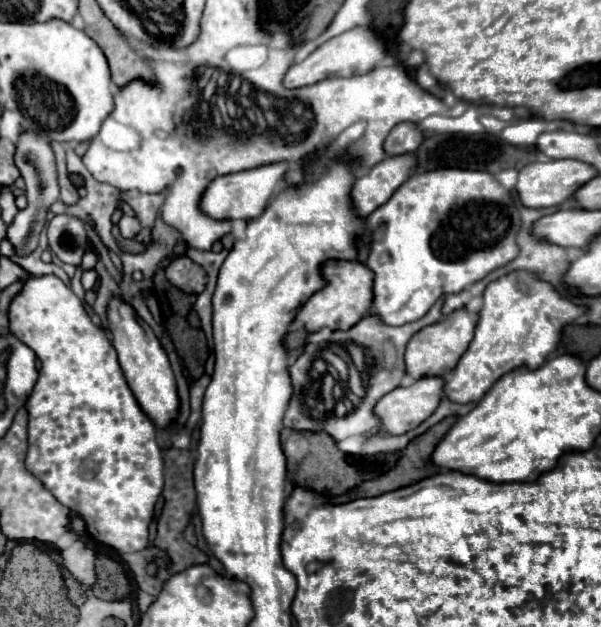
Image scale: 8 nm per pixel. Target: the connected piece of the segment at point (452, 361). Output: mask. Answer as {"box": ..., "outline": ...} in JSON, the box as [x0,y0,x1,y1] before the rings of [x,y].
{"box":[406,308,478,380],"outline":[[[464,308],[452,312],[448,320],[436,322],[432,326],[422,328],[412,336],[412,340],[406,346],[406,374],[412,376],[414,380],[424,378],[424,376],[446,376],[448,372],[454,370],[458,364],[458,358],[466,352],[466,346],[470,344],[470,338],[474,338],[474,328],[476,328],[478,316],[466,312]]]}

